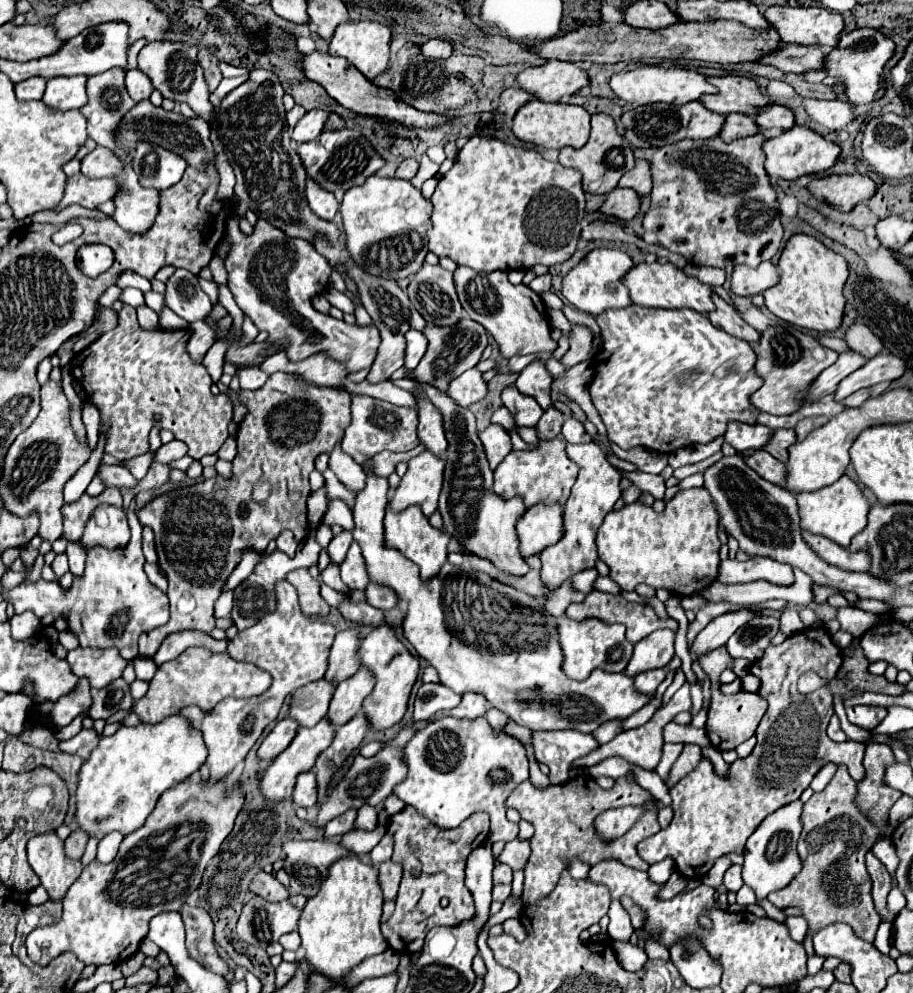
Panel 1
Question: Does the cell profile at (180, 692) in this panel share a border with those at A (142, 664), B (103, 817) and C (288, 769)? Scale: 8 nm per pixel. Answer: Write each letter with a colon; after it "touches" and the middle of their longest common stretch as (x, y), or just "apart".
A: touches (154, 674)
B: touches (160, 720)
C: apart

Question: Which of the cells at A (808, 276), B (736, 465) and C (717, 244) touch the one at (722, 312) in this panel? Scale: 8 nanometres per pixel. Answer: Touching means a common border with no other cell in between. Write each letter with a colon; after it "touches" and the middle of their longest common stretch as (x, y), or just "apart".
A: apart
B: apart
C: apart

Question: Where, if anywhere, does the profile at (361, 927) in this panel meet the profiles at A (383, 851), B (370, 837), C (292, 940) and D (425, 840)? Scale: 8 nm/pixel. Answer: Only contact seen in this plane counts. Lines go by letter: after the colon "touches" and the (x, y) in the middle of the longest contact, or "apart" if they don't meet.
A: touches (371, 862)
B: touches (357, 854)
C: touches (300, 939)
D: touches (383, 934)

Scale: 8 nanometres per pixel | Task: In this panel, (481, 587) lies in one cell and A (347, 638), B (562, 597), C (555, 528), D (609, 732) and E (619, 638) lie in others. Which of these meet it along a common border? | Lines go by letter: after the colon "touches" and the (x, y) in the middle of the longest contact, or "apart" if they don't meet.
A: apart
B: touches (546, 610)
C: apart
D: touches (610, 720)
E: touches (563, 660)

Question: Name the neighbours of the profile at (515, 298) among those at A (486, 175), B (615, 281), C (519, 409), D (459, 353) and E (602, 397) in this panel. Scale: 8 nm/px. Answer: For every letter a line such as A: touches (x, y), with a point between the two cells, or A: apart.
A: touches (481, 271)
B: apart
C: apart
D: touches (479, 324)
E: apart

